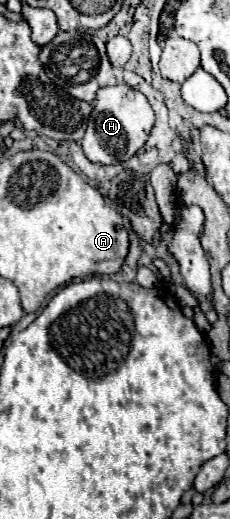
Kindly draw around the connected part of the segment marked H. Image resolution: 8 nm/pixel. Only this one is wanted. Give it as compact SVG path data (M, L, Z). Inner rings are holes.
M118 83L114 87L104 87L98 91L94 111L88 119L88 129L82 139L84 155L98 165L118 165L128 161L140 147L144 147L148 139L148 131L152 131L154 123L154 111L148 103L148 99L136 91L130 89L124 83Z

